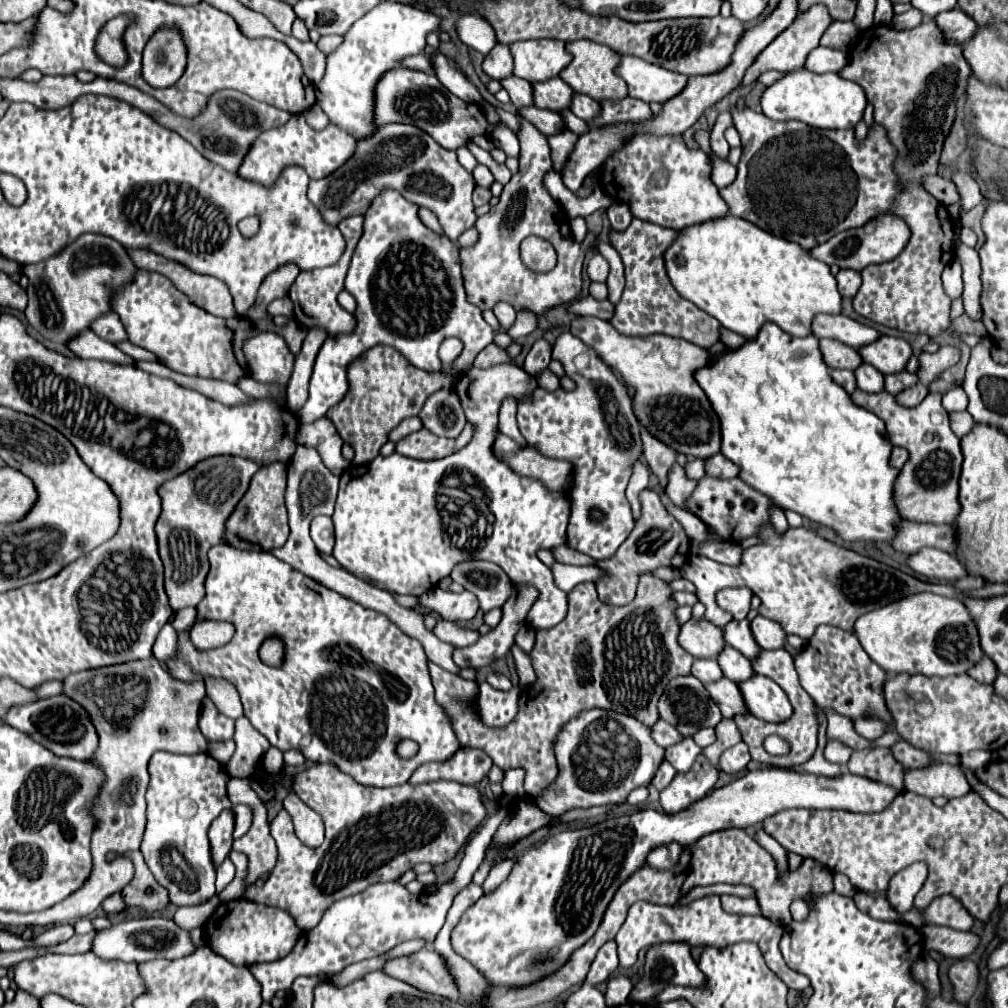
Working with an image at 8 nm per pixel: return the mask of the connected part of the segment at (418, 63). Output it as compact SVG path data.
M418 54L418 56L410 56L410 58L406 58L404 62L402 62L404 66L408 66L408 68L412 68L412 70L422 70L422 72L426 72L426 74L434 74L434 66L432 66L432 60L426 56L426 54Z

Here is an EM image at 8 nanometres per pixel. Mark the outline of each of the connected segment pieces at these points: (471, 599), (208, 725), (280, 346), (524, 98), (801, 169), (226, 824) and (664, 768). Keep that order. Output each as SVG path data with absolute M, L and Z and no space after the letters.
M430 588L430 592L424 592L422 596L416 598L422 608L438 612L442 620L466 622L472 620L478 612L478 598L468 590L454 594L454 592L444 592L440 588Z
M204 696L202 710L200 710L200 730L208 742L226 742L234 736L234 720L220 714L220 710L214 706L214 702Z
M258 332L258 336L246 340L244 352L250 364L250 374L256 374L254 380L280 386L282 390L288 386L296 356L290 352L282 336L276 332Z
M510 76L510 78L502 80L500 84L510 94L510 100L514 102L516 108L534 106L534 94L532 94L532 84L530 82L526 82L522 78L516 78L516 76Z
M732 108L734 126L740 132L744 154L738 164L738 176L726 188L720 189L720 195L728 204L729 213L740 218L748 218L748 222L758 228L784 236L790 242L800 244L804 250L812 250L814 246L830 240L834 234L844 232L848 228L858 228L872 220L876 212L896 212L910 226L910 242L908 246L890 262L875 264L861 271L862 284L858 294L854 296L854 310L888 328L898 328L902 332L922 332L934 338L942 330L950 326L950 296L942 288L940 274L946 264L950 264L954 256L952 244L952 222L948 220L946 208L924 188L910 184L902 190L896 190L896 174L892 172L892 162L896 158L896 148L888 142L882 126L874 126L868 132L868 138L860 144L854 138L854 132L846 130L820 130L802 122L774 122L764 114L752 112L750 108L738 110Z
M228 808L228 810L220 812L220 816L212 822L212 826L208 830L208 838L210 838L216 866L222 864L222 860L232 850L232 840L234 840L232 832L234 832L234 812Z
M664 760L662 762L662 766L658 768L658 772L656 772L656 776L652 778L652 786L658 790L658 792L662 792L672 780L674 780L674 776L676 776L676 770Z

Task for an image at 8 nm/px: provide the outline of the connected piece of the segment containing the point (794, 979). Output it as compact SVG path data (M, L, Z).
M706 896L700 900L694 900L688 906L660 906L650 902L636 902L628 910L628 918L622 924L620 932L616 934L618 944L618 956L622 968L632 968L638 960L638 950L644 946L664 944L664 942L686 942L690 946L714 946L714 948L726 948L738 942L754 942L760 946L760 952L770 966L770 970L786 982L792 990L804 990L810 986L810 980L804 974L798 974L790 968L786 968L786 962L780 954L780 938L782 938L784 926L774 924L766 920L764 916L740 916L740 914L728 914L720 906L718 896Z

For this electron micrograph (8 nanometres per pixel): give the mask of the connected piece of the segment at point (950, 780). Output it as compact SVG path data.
M933 754L938 766L924 770L912 770L904 774L904 786L926 798L956 798L970 792L966 774L960 768L959 757L946 754Z

